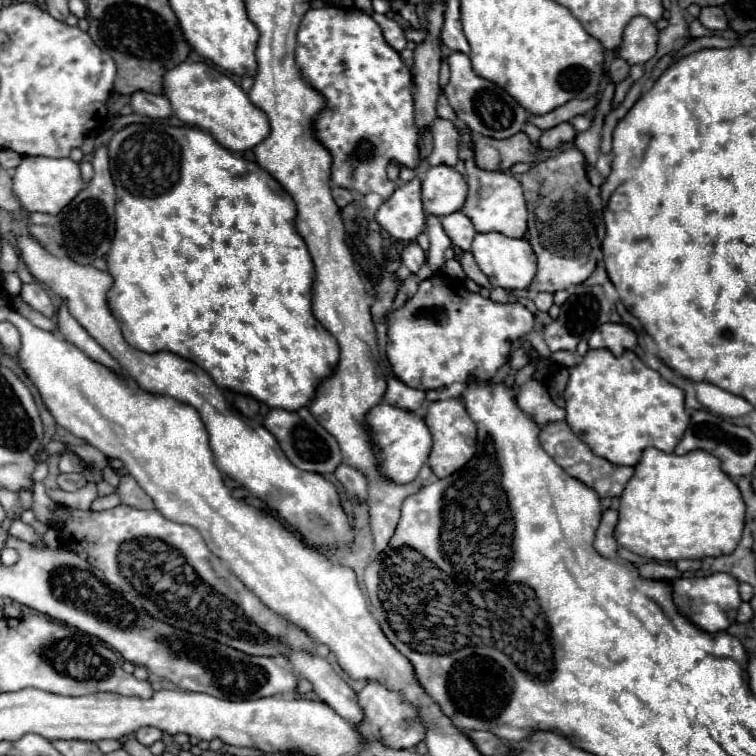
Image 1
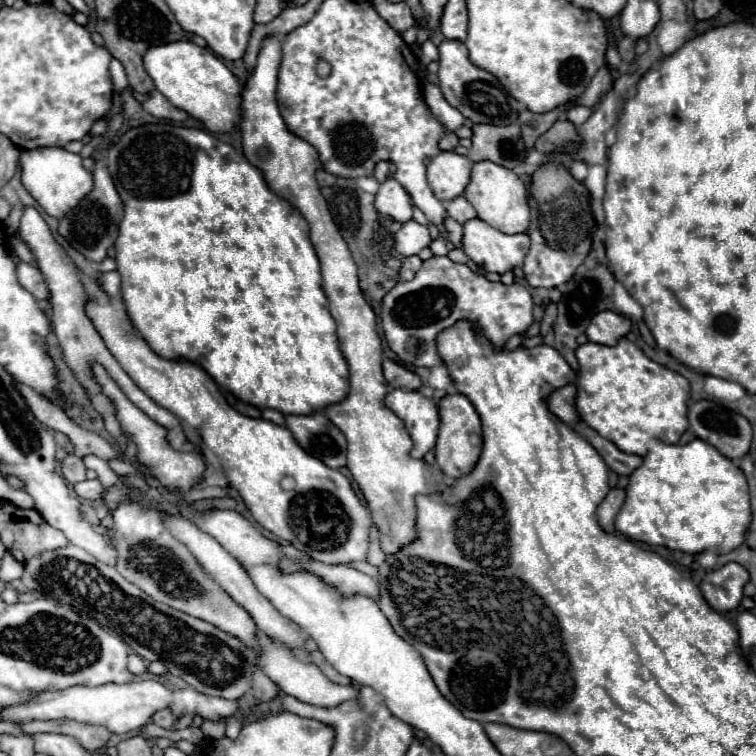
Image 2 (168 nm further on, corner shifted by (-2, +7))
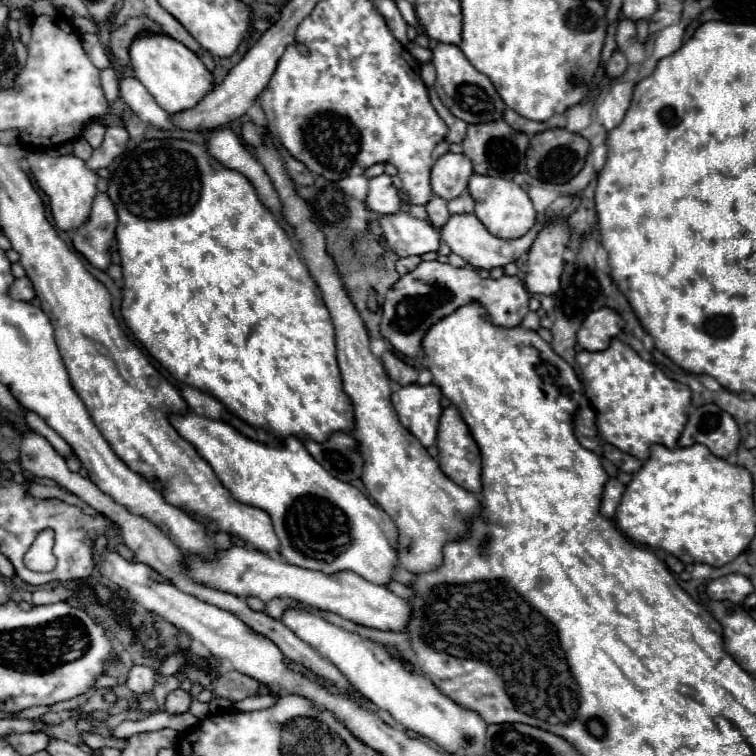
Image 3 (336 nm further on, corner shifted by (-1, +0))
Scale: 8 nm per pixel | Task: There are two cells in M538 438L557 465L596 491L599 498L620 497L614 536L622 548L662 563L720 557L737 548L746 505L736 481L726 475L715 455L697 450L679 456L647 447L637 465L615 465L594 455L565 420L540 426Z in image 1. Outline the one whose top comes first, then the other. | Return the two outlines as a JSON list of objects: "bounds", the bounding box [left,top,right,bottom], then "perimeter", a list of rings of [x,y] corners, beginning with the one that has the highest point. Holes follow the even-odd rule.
[{"bounds":[539,420,634,498],"perimeter":[[[565,420],[552,421],[540,426],[539,444],[555,463],[562,467],[567,474],[581,481],[599,494],[599,498],[620,497],[627,482],[634,474],[634,466],[615,465],[607,459],[594,455],[591,448],[584,443],[582,438],[575,436]]]},{"bounds":[614,447,745,562],"perimeter":[[[647,447],[634,466],[634,474],[620,495],[618,522],[614,536],[622,548],[656,562],[702,560],[704,557],[720,557],[737,548],[745,522],[745,502],[736,481],[722,469],[719,458],[707,451],[690,451],[679,456]]]}]

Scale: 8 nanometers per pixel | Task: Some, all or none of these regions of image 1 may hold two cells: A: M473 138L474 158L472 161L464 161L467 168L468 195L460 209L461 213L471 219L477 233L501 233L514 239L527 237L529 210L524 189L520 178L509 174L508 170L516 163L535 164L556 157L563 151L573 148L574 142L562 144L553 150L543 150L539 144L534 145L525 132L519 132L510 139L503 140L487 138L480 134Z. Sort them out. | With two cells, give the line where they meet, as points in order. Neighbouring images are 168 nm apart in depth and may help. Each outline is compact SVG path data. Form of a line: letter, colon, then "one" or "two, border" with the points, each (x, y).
A: two, border (472, 160), (479, 168), (507, 172)

